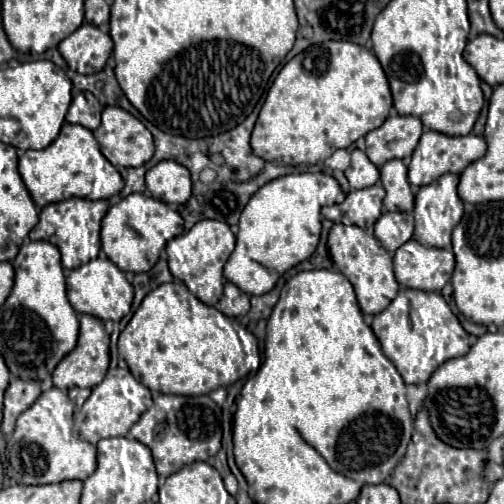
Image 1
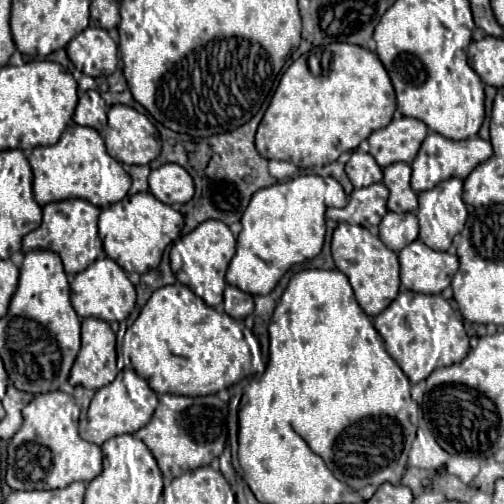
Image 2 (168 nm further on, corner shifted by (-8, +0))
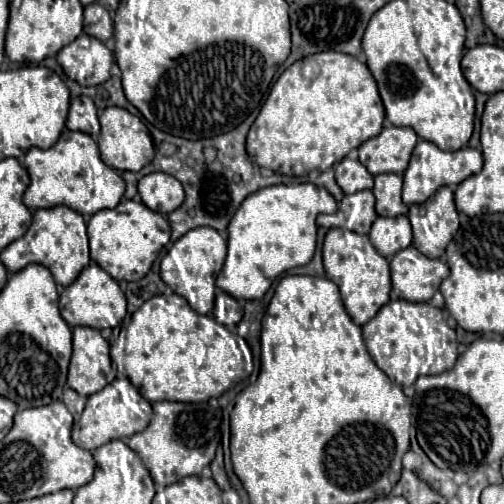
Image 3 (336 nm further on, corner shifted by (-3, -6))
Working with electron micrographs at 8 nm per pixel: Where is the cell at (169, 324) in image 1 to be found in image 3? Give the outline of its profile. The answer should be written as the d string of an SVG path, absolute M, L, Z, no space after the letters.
M155 295L145 301L131 317L128 327L122 328L117 341L110 347L110 357L117 369L117 376L128 377L137 391L147 401L183 401L199 403L211 397L219 397L240 380L248 378L254 369L253 353L249 343L225 325L217 323L211 315L195 313L189 303L177 295Z

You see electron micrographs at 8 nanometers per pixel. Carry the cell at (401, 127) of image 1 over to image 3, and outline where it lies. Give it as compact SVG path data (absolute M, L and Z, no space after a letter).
M385 127L377 137L365 141L359 147L359 161L371 175L395 173L403 175L411 151L417 143L417 135L409 127Z

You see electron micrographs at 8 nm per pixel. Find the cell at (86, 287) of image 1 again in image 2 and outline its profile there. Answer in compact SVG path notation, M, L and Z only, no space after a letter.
M104 257L104 259L96 259L84 271L74 275L70 301L80 317L96 317L108 323L124 321L136 305L136 289L130 283L126 271L120 265L116 265L110 257Z

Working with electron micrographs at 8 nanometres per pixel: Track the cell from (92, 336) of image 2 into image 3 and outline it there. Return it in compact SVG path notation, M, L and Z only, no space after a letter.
M75 327L67 385L79 395L89 397L109 385L111 377L113 365L109 357L109 343L93 327Z

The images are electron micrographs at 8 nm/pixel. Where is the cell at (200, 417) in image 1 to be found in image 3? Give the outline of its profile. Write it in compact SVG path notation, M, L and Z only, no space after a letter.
M153 403L153 417L145 431L129 437L127 445L141 457L155 485L167 487L189 475L201 475L201 469L211 463L215 449L221 443L221 419L209 403Z

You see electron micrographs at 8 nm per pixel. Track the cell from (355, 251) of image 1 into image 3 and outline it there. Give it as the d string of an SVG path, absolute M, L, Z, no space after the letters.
M329 229L323 241L323 267L327 279L331 279L339 287L343 305L357 325L367 323L367 319L371 319L379 311L379 307L383 307L383 303L389 301L389 263L383 255L375 251L367 235L359 235L347 229Z

